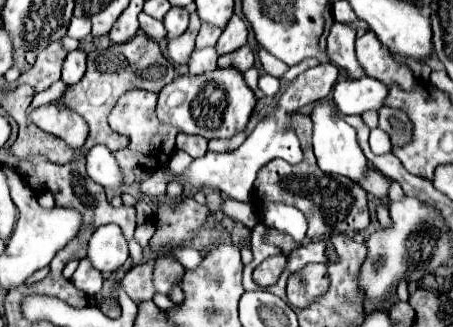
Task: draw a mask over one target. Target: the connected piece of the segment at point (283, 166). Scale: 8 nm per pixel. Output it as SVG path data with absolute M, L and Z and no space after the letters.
M295 112L291 116L291 124L293 124L293 128L305 128L305 160L297 166L283 162L283 160L275 160L275 162L269 162L267 166L263 166L255 180L253 198L257 202L277 200L277 202L285 202L285 204L299 208L309 222L307 236L311 240L327 236L331 232L359 232L359 230L367 228L369 226L367 192L363 188L359 188L355 182L351 182L349 178L327 176L319 170L313 150L311 150L311 118L307 114Z

